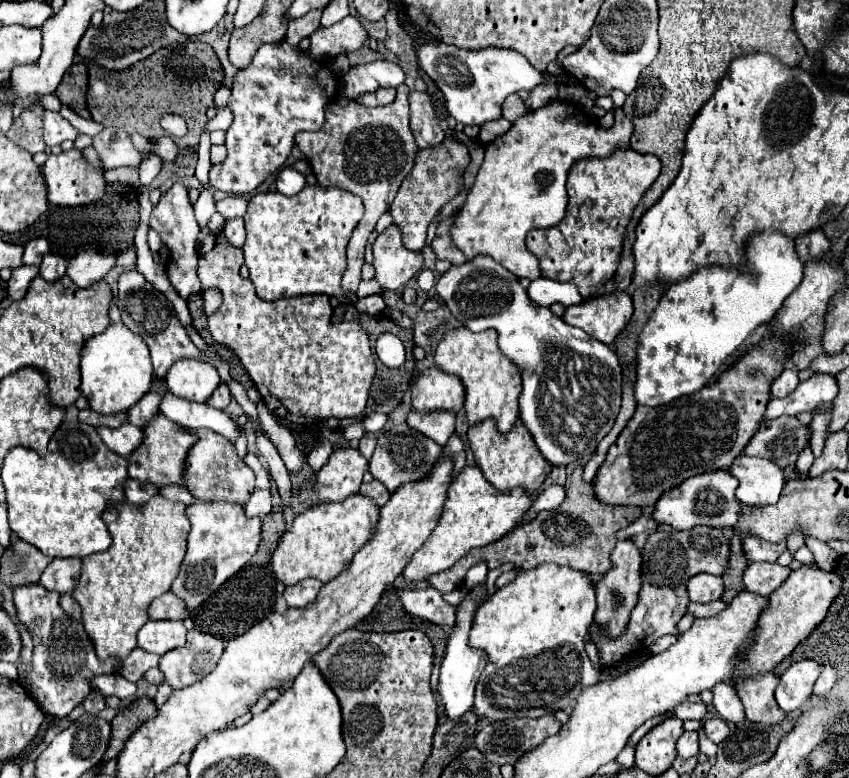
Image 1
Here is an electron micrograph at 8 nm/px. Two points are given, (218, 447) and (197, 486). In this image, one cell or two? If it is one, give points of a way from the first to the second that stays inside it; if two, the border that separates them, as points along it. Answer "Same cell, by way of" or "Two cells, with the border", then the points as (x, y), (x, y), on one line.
Same cell, by way of (201, 470)

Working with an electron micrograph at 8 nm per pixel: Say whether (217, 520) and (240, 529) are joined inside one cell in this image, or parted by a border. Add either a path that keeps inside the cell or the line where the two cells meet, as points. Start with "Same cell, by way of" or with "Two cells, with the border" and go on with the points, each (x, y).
Same cell, by way of (228, 526)

